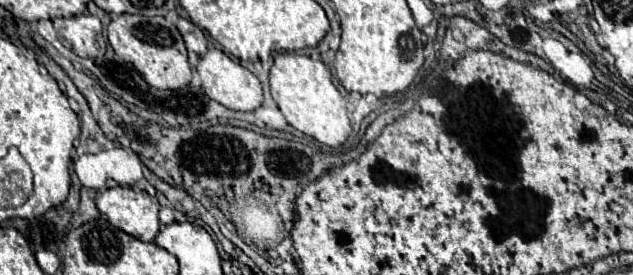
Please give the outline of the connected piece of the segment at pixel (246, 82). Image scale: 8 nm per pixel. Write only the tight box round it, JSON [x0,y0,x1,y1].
[197,49,263,111]

